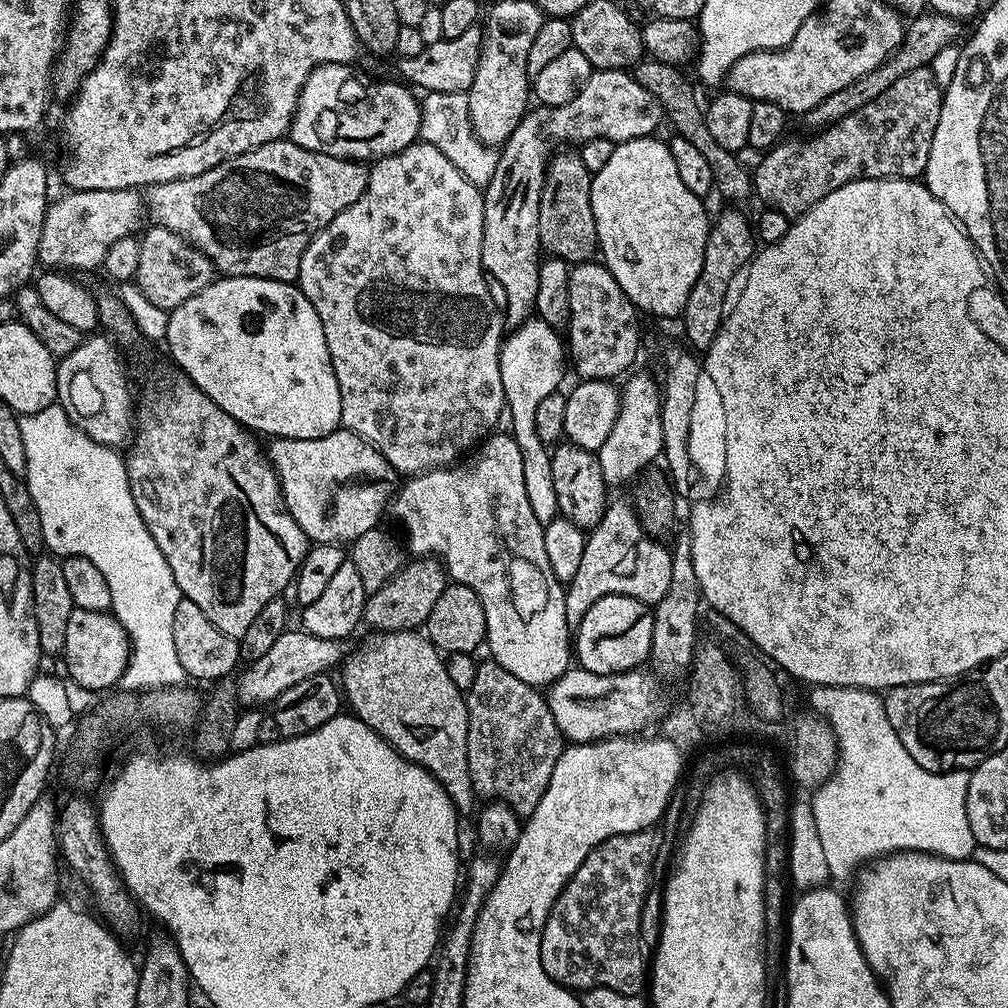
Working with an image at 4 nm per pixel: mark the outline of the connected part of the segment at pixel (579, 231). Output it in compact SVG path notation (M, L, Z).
M575 151L560 152L549 159L544 173L544 185L540 190L538 226L540 243L557 260L566 260L575 266L597 255L596 223L590 202L593 173L582 166L582 158Z

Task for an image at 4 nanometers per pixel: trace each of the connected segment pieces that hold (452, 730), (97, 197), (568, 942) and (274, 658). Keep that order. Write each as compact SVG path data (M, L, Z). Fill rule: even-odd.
M409 630L388 632L375 638L373 644L365 646L366 654L343 667L342 692L347 703L348 700L352 703L351 711L405 760L431 773L457 813L470 811L474 789L468 769L465 693L450 682L445 657L427 635Z
M130 188L126 190L92 190L90 192L72 190L67 194L69 196L64 196L61 200L56 201L53 199L47 205L41 240L37 246L39 263L41 265L44 263L45 269L72 270L68 268L77 268L80 272L88 272L91 268L99 269L103 265L108 251L116 242L139 233L145 227L144 208L146 212L146 204L145 201L144 204L140 201L141 193L139 191Z
M655 831L631 832L602 842L590 853L586 862L578 866L554 902L542 934L542 966L553 980L572 990L609 988L627 996L639 996L645 991L646 956L644 960L644 948L640 945L640 911L648 896L656 854L658 836Z
M298 628L285 630L269 649L269 653L254 660L240 679L239 693L258 702L273 703L286 689L305 681L306 678L325 675L343 663L344 648L341 641L316 638ZM342 660L342 661L341 661Z

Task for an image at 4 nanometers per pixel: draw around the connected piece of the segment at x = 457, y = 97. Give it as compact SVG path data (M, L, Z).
M467 92L427 93L422 100L419 139L425 144L442 150L442 154L446 154L446 158L454 162L456 169L477 188L487 189L488 185L497 179L497 149L484 144L472 129Z

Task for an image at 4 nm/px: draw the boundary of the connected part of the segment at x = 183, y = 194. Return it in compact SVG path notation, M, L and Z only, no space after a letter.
M281 138L271 140L269 144L263 144L260 148L247 152L242 156L235 156L233 160L224 160L218 166L214 166L197 176L155 185L151 189L152 204L150 200L150 208L151 211L152 208L156 211L156 216L160 219L157 221L163 227L170 229L171 232L177 232L179 236L187 238L189 243L203 250L212 259L215 269L224 276L253 276L254 278L266 278L267 280L277 280L283 284L290 284L300 275L302 254L312 237L325 228L335 216L342 214L342 210L346 210L351 204L358 202L358 198L364 193L367 185L368 171L363 163L354 160L343 160L337 156L327 156L324 152L311 152L302 146L298 146L290 138Z

